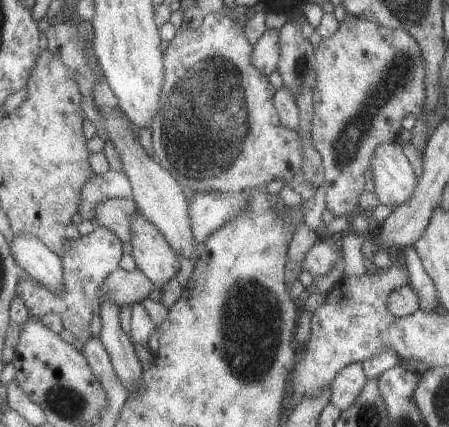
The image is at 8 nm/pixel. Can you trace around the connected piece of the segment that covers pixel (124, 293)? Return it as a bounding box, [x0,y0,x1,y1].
[100,267,161,307]

